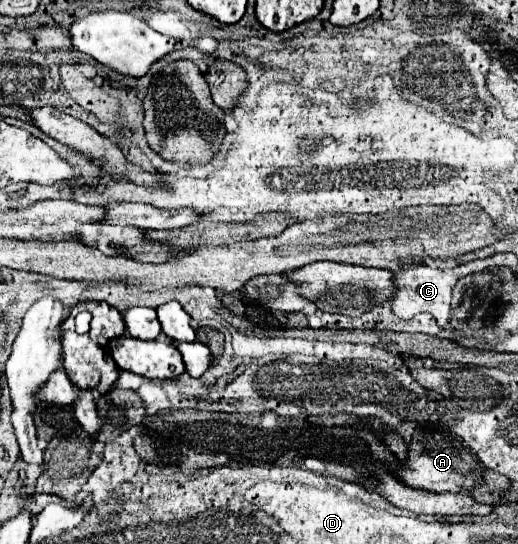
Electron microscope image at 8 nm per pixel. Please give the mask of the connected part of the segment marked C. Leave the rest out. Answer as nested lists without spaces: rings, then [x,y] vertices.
[[[473,260],[473,262],[461,264],[453,270],[439,270],[439,268],[431,268],[427,264],[419,264],[419,266],[407,266],[407,268],[403,268],[403,272],[395,272],[397,294],[391,300],[391,308],[393,308],[395,316],[409,320],[415,314],[429,312],[437,320],[437,324],[439,324],[439,320],[447,322],[449,310],[451,310],[451,290],[459,278],[465,278],[467,274],[473,274],[473,272],[481,272],[481,270],[477,270],[477,262],[479,260]]]

